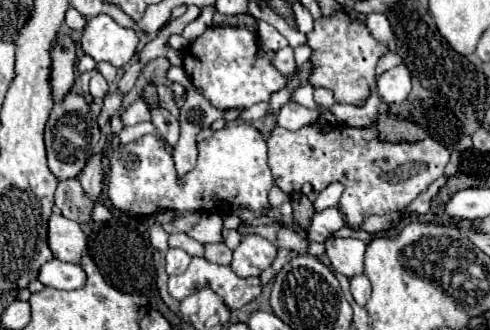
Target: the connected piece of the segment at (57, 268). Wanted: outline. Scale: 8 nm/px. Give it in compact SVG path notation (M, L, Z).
M50 260L40 268L38 280L44 286L60 288L60 290L76 290L86 284L86 272L80 264L70 264L62 260Z

